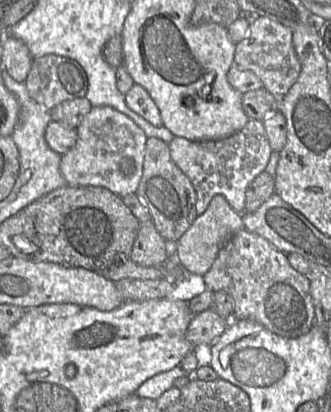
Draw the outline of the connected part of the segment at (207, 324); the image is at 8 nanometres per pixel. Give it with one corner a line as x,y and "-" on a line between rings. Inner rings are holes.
211,308
193,316
186,331
187,340
195,347
211,345
225,331
228,322

